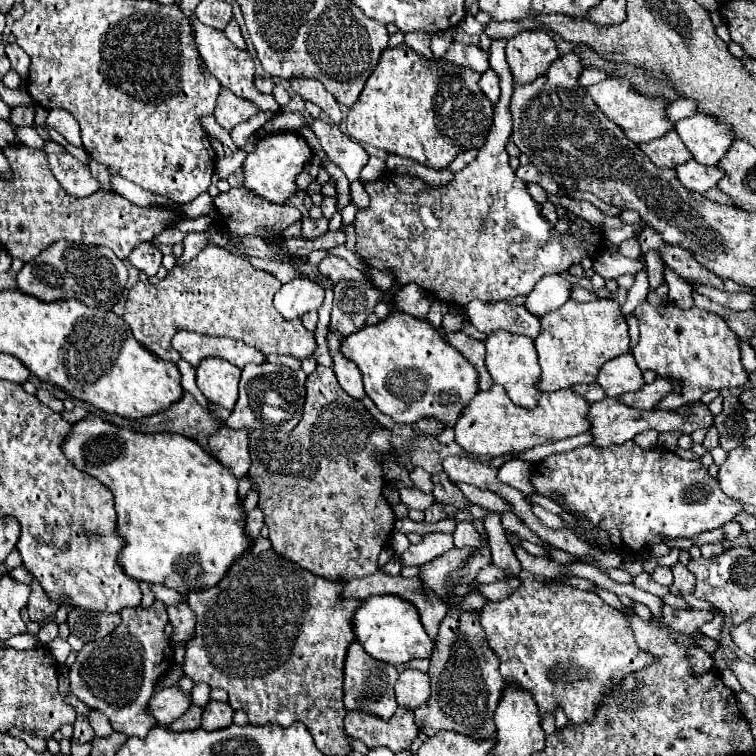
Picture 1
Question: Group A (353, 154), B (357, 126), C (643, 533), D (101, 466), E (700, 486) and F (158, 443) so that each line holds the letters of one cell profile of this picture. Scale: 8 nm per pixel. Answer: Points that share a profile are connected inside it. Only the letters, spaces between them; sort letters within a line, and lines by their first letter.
A
B
C E
D F

